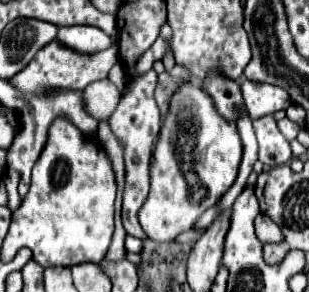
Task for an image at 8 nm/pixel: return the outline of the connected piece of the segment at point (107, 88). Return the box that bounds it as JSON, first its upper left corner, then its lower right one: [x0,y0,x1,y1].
[83,80,119,122]

